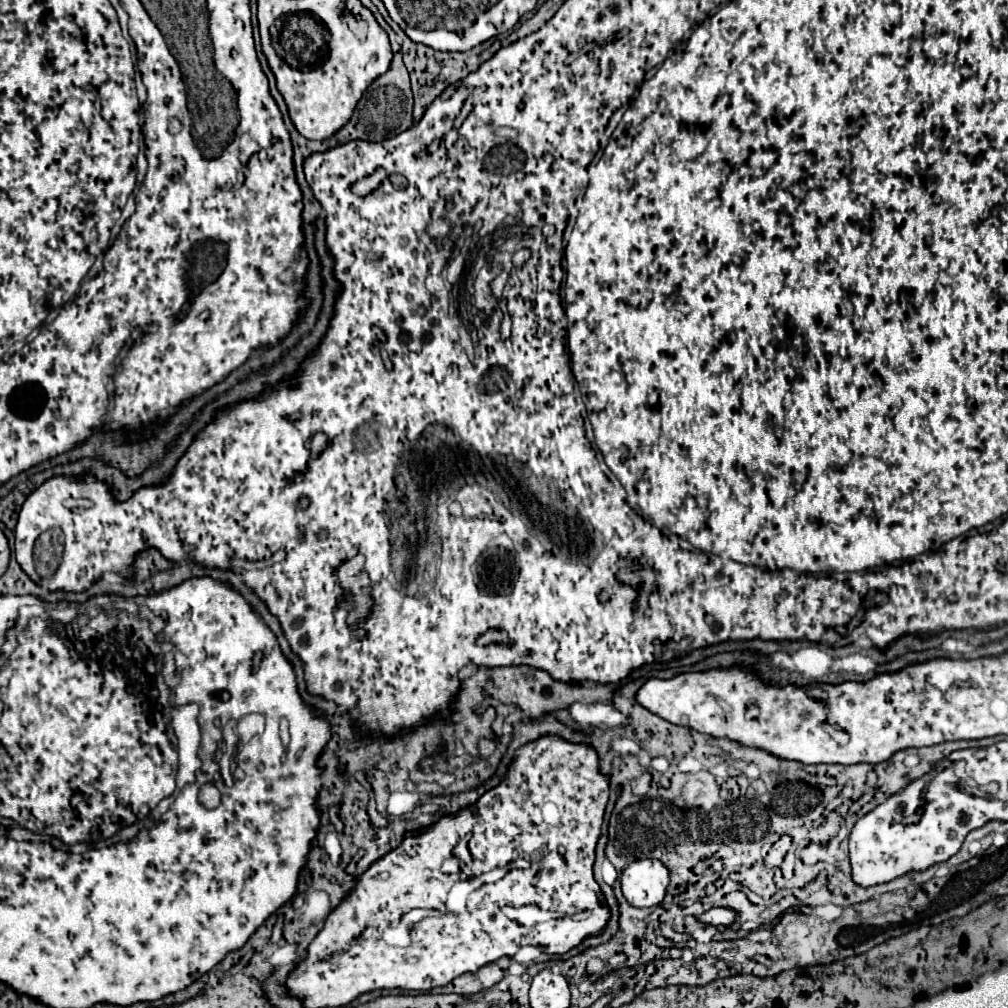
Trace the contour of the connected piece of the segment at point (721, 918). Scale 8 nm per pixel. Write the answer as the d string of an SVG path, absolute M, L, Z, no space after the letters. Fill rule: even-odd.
M710 908L698 916L700 922L710 926L732 926L738 920L738 914L732 908Z

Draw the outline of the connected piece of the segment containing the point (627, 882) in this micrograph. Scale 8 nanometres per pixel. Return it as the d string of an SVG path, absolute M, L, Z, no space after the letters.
M656 858L632 862L622 872L622 892L632 906L658 906L670 884L670 868Z

